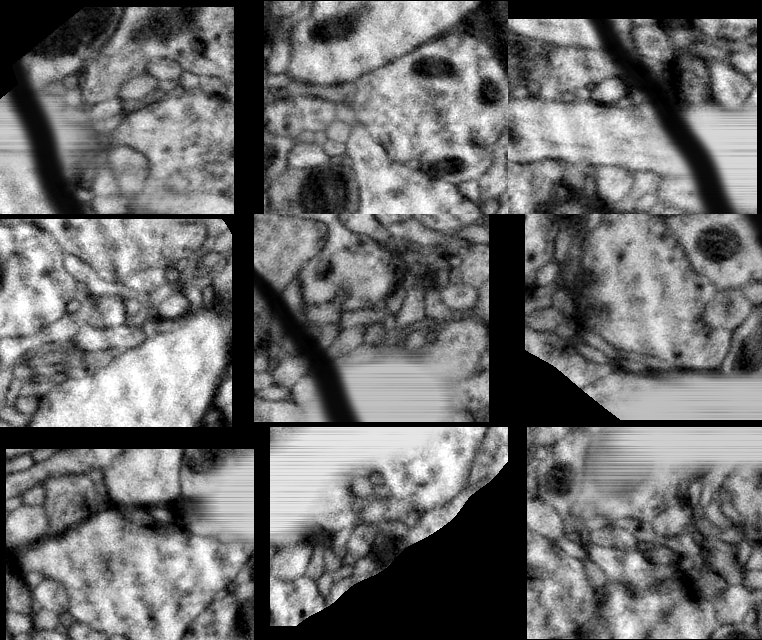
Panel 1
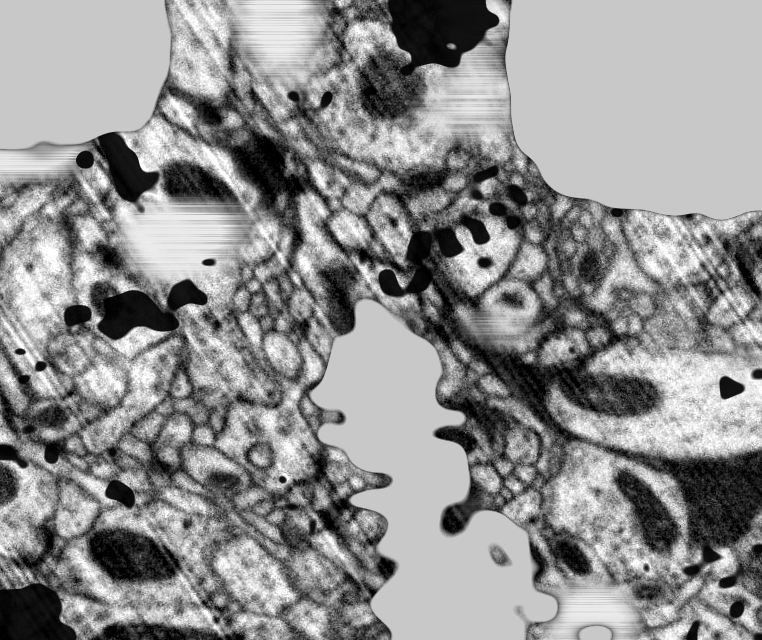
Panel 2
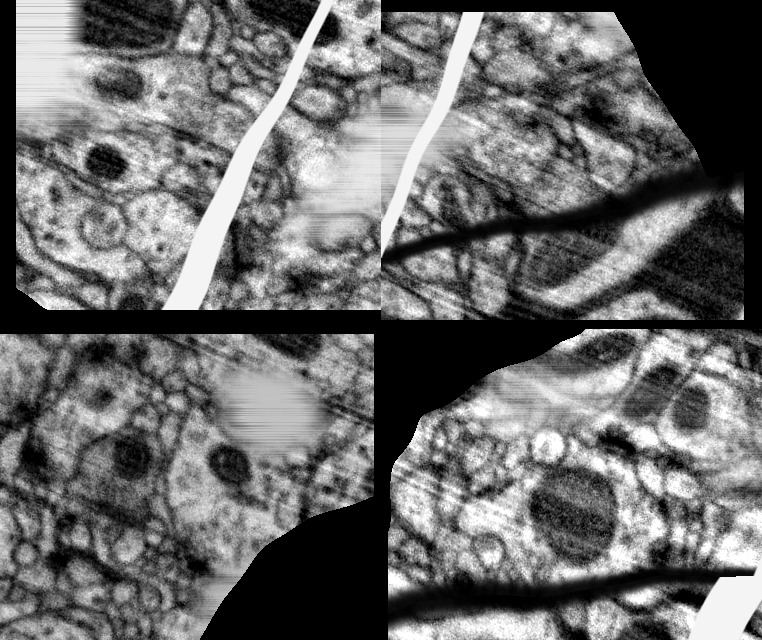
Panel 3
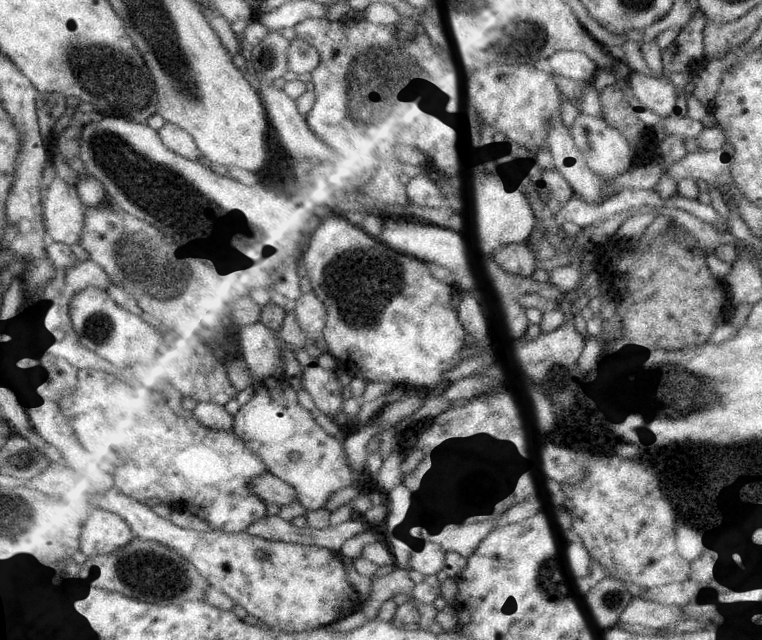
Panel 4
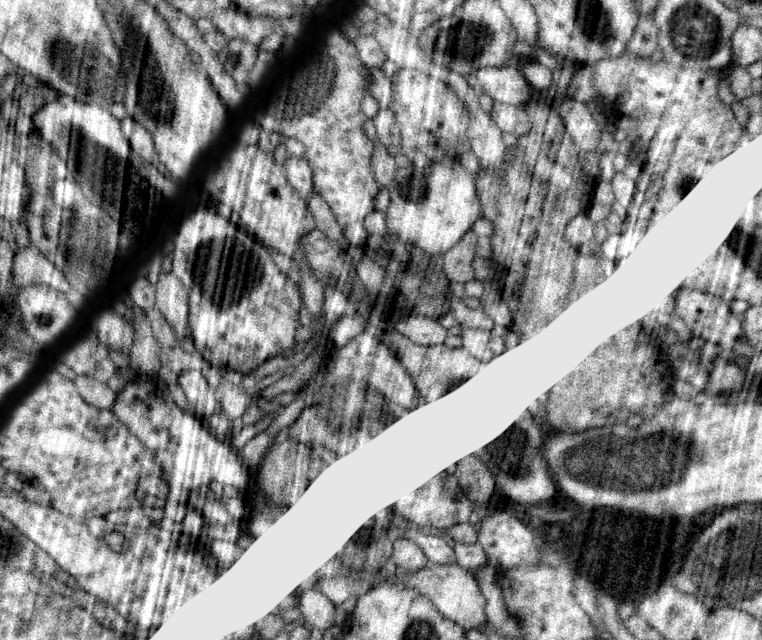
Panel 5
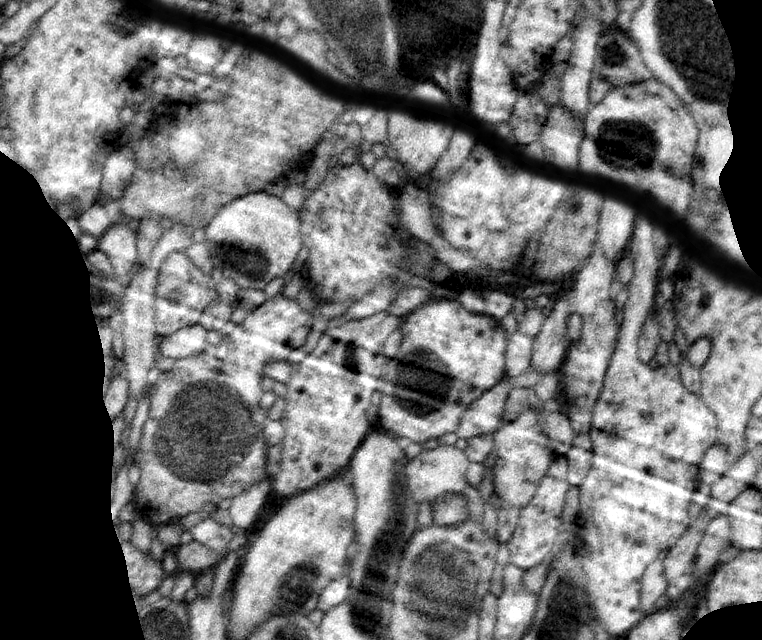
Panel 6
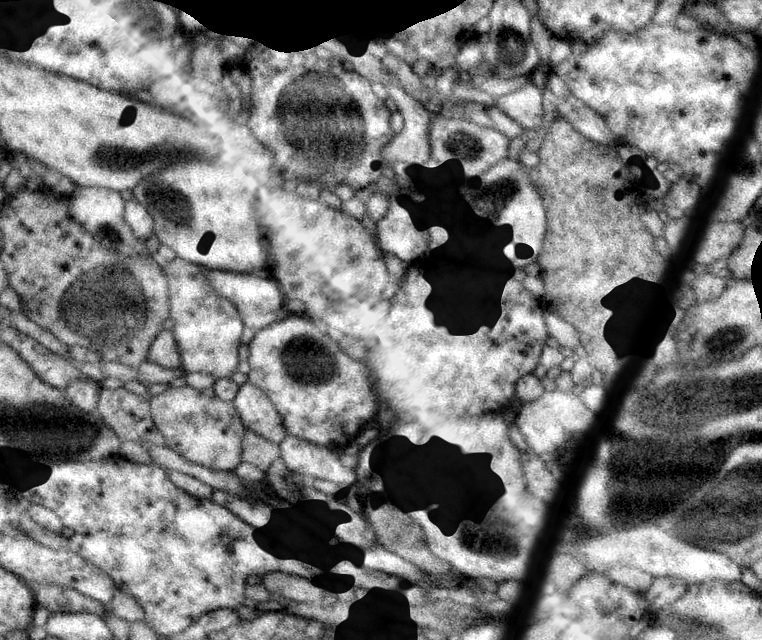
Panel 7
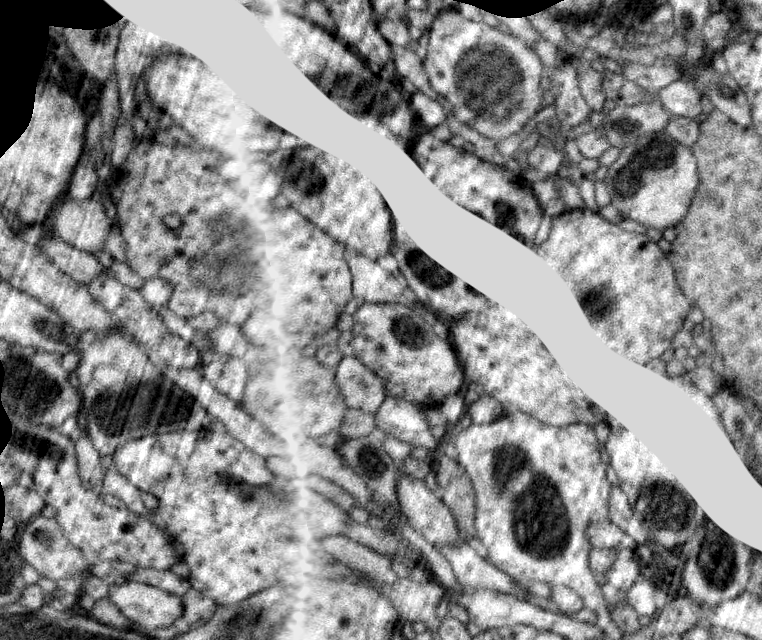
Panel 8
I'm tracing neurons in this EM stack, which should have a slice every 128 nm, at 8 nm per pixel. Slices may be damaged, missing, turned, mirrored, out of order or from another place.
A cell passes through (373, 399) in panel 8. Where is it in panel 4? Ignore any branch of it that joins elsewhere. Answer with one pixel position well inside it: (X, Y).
(311, 312)

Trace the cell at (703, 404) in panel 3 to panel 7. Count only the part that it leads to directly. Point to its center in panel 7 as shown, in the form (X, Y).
(464, 148)

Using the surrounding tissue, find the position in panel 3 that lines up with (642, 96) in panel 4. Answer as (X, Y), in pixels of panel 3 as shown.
(395, 39)

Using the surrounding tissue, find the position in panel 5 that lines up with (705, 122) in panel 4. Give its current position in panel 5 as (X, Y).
(637, 166)

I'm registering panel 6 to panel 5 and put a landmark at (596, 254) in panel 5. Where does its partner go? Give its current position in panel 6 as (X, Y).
(234, 70)

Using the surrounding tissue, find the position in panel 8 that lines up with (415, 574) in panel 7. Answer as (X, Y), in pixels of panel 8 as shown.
(467, 558)

